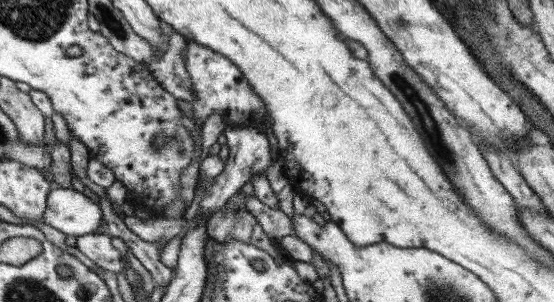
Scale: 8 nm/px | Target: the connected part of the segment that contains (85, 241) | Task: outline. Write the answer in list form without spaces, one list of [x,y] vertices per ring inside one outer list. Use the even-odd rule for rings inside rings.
[[[102,233],[102,235],[82,235],[76,237],[76,249],[80,253],[84,253],[90,261],[94,261],[102,271],[112,271],[112,273],[124,273],[126,271],[126,259],[124,255],[114,249],[110,235]]]

